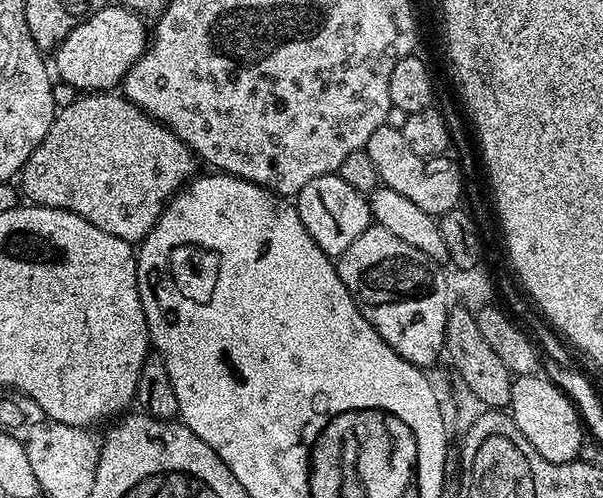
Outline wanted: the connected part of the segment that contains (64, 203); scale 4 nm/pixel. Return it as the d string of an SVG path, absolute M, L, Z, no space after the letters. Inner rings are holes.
M87 91L82 95L76 96L75 101L69 103L69 107L56 112L53 123L45 135L45 139L41 139L41 143L33 151L33 155L23 164L17 181L21 186L22 196L30 204L44 205L50 209L64 209L70 213L76 213L84 217L89 223L93 223L93 227L101 227L101 231L105 231L117 239L139 243L146 237L147 232L155 226L157 219L163 214L163 210L166 209L171 198L196 176L197 170L195 170L195 165L197 166L197 158L191 152L190 147L172 129L168 129L167 126L162 125L160 121L155 120L144 109L137 108L132 101L128 101L126 97L115 91Z

